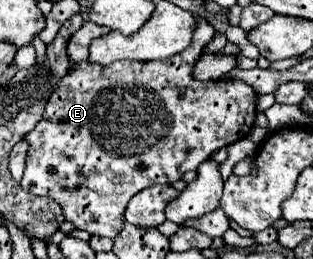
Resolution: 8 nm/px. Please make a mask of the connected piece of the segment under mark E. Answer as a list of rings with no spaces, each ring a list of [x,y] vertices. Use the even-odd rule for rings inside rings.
[[[195,17],[195,23],[197,27],[191,47],[171,59],[151,63],[123,59],[111,63],[111,67],[99,67],[93,63],[71,67],[67,77],[61,79],[49,97],[43,119],[25,135],[31,143],[31,151],[27,155],[27,169],[21,187],[29,193],[51,197],[63,205],[67,221],[77,229],[113,239],[121,231],[125,207],[135,193],[159,183],[173,183],[181,179],[185,171],[195,171],[217,149],[247,137],[255,123],[257,93],[245,81],[197,81],[193,77],[195,63],[215,35],[215,29],[207,19]]]

